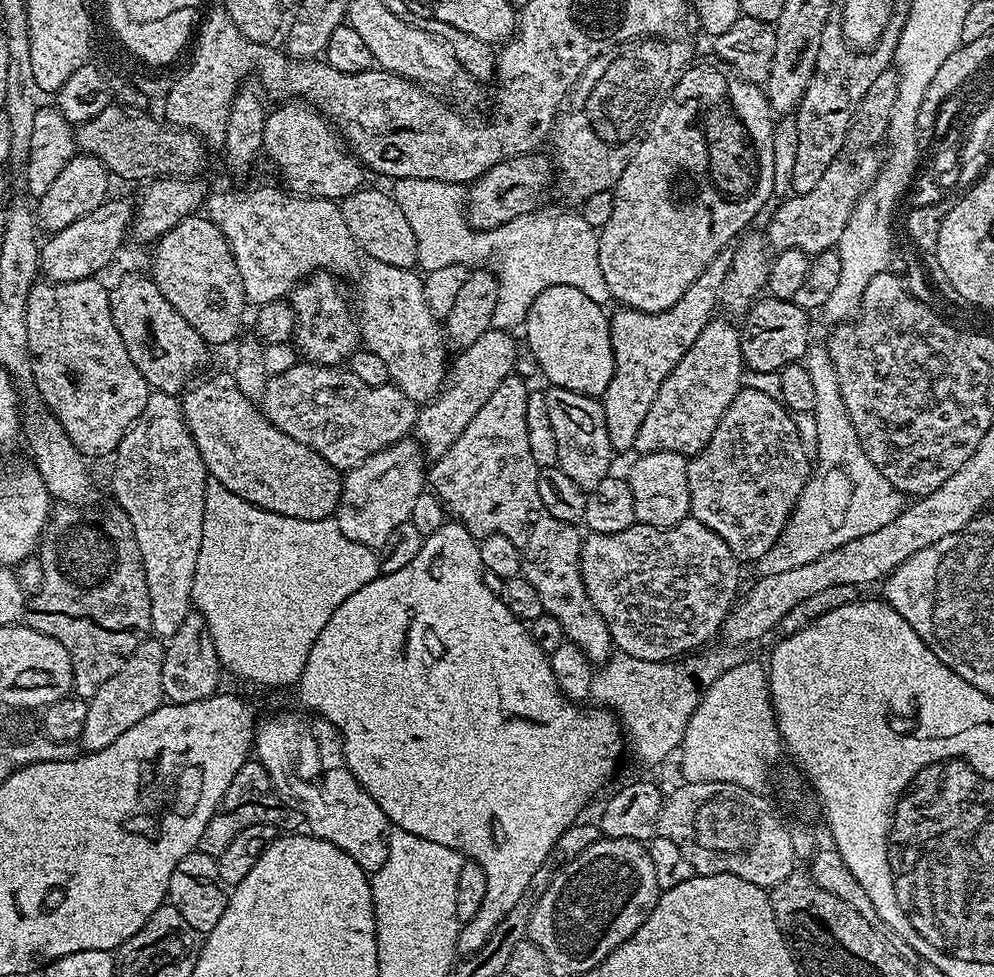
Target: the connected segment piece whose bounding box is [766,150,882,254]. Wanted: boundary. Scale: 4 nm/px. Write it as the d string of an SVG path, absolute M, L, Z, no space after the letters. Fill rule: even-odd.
M869 150L859 155L856 162L845 158L829 160L826 174L822 174L822 179L815 186L781 199L766 227L769 248L802 250L809 254L835 249L842 238L842 230L846 230L846 222L850 222L850 214L854 214L856 203L880 172L882 160L876 154Z

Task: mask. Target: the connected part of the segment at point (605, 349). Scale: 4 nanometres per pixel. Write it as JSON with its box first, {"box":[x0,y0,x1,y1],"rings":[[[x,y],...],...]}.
{"box":[522,286,616,397],"rings":[[[550,286],[538,294],[523,322],[522,333],[528,339],[527,351],[540,367],[539,375],[548,379],[549,385],[603,397],[616,369],[612,325],[609,313],[604,311],[602,305],[574,286]]]}

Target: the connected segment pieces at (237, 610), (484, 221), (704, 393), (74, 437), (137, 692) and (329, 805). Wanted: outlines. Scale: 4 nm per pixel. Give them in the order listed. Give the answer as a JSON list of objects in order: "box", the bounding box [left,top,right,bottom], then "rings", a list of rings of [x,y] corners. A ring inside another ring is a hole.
[{"box":[192,482,381,688],"rings":[[[215,482],[209,483],[204,499],[202,546],[198,550],[198,566],[194,566],[192,603],[214,638],[214,646],[221,665],[227,671],[229,668],[234,675],[241,676],[244,680],[253,680],[256,684],[265,684],[268,688],[284,688],[287,684],[299,685],[300,675],[306,666],[306,658],[310,658],[310,650],[314,646],[318,634],[322,634],[322,626],[326,626],[326,622],[330,622],[330,614],[334,614],[334,610],[338,610],[338,606],[342,606],[342,602],[346,602],[346,598],[350,598],[350,594],[354,594],[354,590],[362,590],[362,586],[366,586],[366,582],[370,582],[379,575],[381,575],[379,555],[373,549],[346,538],[346,534],[342,534],[342,530],[336,525],[335,519],[303,520],[274,514],[246,502],[246,498],[238,498],[238,494],[226,490],[226,486]]]},{"box":[466,151,554,228],"rings":[[[543,151],[527,152],[498,162],[472,181],[466,192],[468,219],[478,228],[497,228],[514,218],[537,211],[548,196],[548,187],[554,184],[554,164]]]},{"box":[635,319,745,458],"rings":[[[712,319],[706,330],[698,334],[694,346],[682,354],[678,366],[674,366],[662,382],[654,406],[650,406],[650,414],[646,414],[646,422],[638,426],[635,451],[640,454],[673,452],[689,458],[697,456],[706,442],[710,442],[730,402],[734,402],[740,393],[745,371],[740,328],[728,320]]]},{"box":[26,278,150,458],"rings":[[[96,278],[65,284],[37,282],[26,302],[26,334],[30,337],[34,382],[44,405],[62,422],[62,430],[66,430],[70,442],[88,458],[111,457],[115,453],[132,423],[142,414],[150,395],[146,378],[138,374],[138,366],[130,359],[122,334],[118,334],[118,326],[114,326],[109,289],[103,288],[100,282]]]},{"box":[79,638,165,752],"rings":[[[149,638],[141,642],[138,650],[126,658],[126,666],[114,674],[114,678],[102,682],[93,696],[87,697],[86,726],[82,729],[79,743],[89,752],[97,752],[110,746],[130,726],[142,722],[146,714],[154,714],[154,710],[165,703],[162,690],[162,662],[164,661],[164,644],[159,639]]]},{"box":[254,710,390,874],"rings":[[[307,710],[300,712],[280,712],[269,720],[261,719],[254,733],[254,756],[261,766],[270,774],[274,786],[280,795],[297,808],[304,815],[307,831],[311,835],[322,838],[326,842],[334,842],[338,850],[346,850],[358,866],[371,874],[377,872],[386,862],[388,853],[388,834],[390,825],[386,814],[366,794],[366,790],[354,778],[344,760],[344,741],[340,739],[340,732],[333,728],[323,716],[315,715]]]}]

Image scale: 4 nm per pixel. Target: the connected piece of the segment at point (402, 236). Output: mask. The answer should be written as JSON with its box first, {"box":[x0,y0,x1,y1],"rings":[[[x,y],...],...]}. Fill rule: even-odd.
{"box":[339,186,418,268],"rings":[[[364,186],[339,201],[339,205],[342,218],[346,218],[346,226],[350,226],[350,234],[358,242],[358,246],[366,250],[366,254],[370,254],[370,258],[378,258],[378,262],[386,262],[399,268],[417,267],[418,246],[414,230],[410,230],[406,214],[402,214],[402,210],[387,191],[379,192],[376,188]]]}

